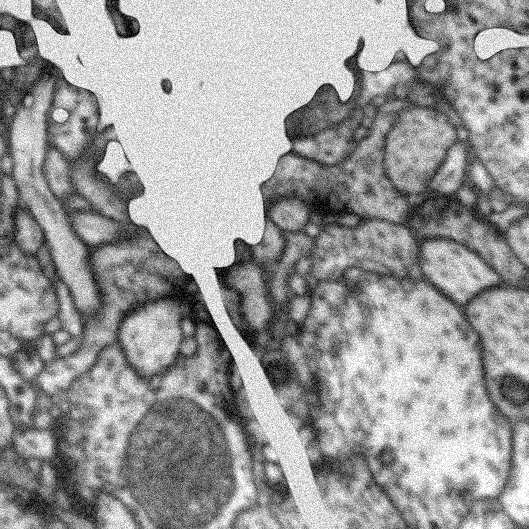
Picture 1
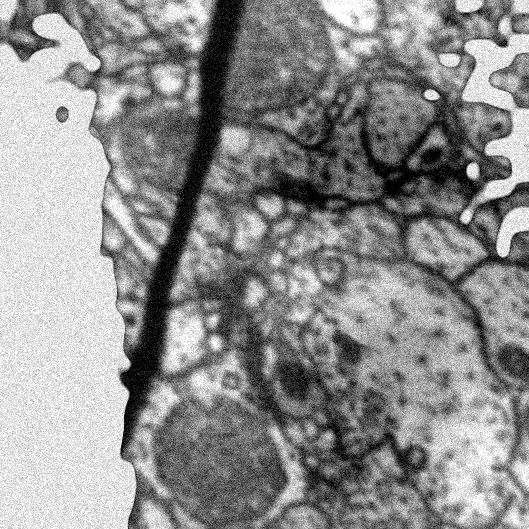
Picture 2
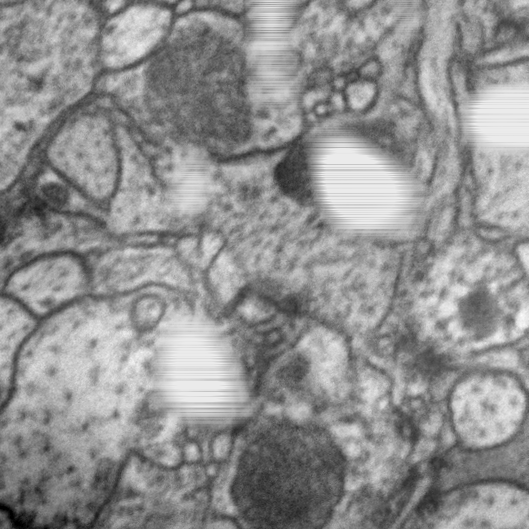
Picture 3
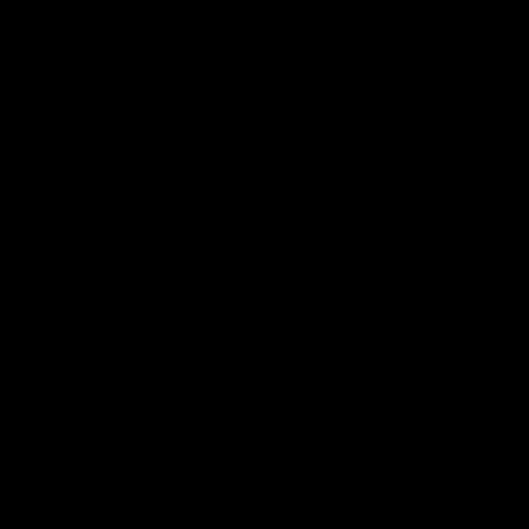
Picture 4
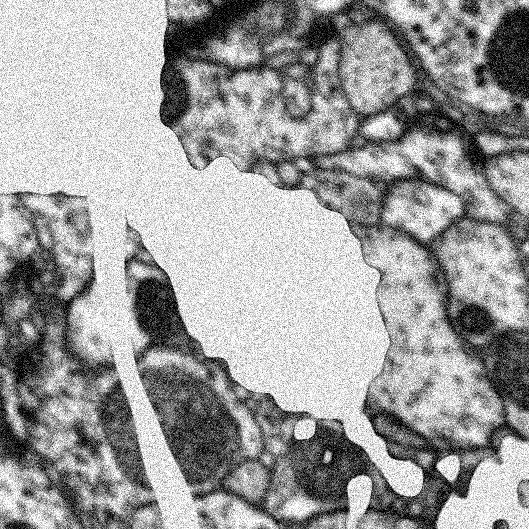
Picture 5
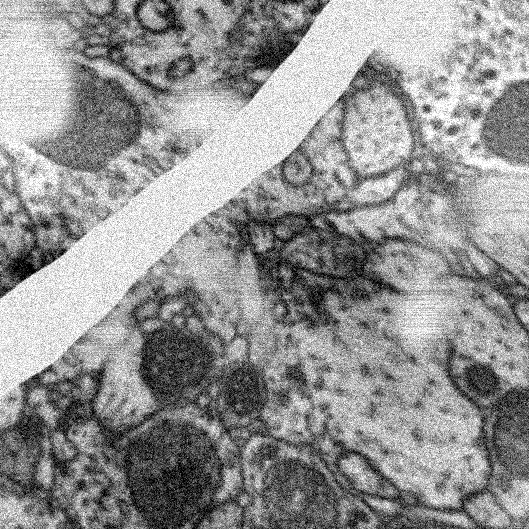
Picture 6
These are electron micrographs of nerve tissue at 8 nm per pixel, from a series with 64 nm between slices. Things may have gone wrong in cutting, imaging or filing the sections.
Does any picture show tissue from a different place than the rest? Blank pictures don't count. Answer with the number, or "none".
none

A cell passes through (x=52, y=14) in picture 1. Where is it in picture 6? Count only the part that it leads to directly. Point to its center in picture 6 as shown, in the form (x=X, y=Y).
(x=108, y=166)

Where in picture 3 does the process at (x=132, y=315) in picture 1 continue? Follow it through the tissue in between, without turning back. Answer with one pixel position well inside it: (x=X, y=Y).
(x=319, y=359)

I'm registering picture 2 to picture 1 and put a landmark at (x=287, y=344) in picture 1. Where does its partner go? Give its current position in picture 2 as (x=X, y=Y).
(x=294, y=345)

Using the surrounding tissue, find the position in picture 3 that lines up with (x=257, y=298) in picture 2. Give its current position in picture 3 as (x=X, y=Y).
(x=248, y=312)

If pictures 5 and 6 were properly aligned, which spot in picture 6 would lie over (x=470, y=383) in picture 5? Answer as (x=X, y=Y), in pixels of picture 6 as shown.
(x=464, y=444)

